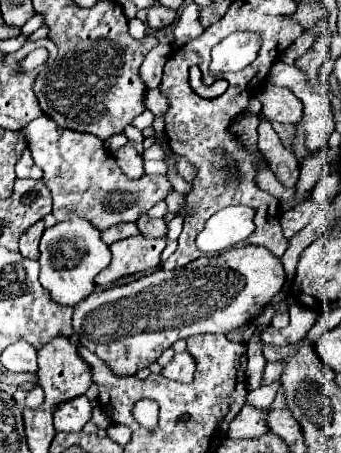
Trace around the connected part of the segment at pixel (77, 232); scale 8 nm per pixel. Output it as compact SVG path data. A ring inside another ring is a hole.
M73 218L67 222L59 222L53 228L47 228L41 238L41 274L39 282L49 292L51 300L55 300L61 306L75 306L83 298L87 298L95 290L93 278L109 266L111 252L109 246L101 240L101 232L93 228L91 222L85 218ZM59 244L71 244L77 252L73 258L69 258L67 252L59 252Z

